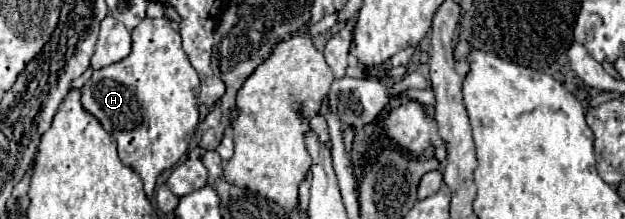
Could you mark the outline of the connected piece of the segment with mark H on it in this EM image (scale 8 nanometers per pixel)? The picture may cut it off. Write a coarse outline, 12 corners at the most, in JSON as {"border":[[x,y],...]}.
{"border":[[167,17],[131,31],[81,103],[151,199],[199,123],[199,77]]}

